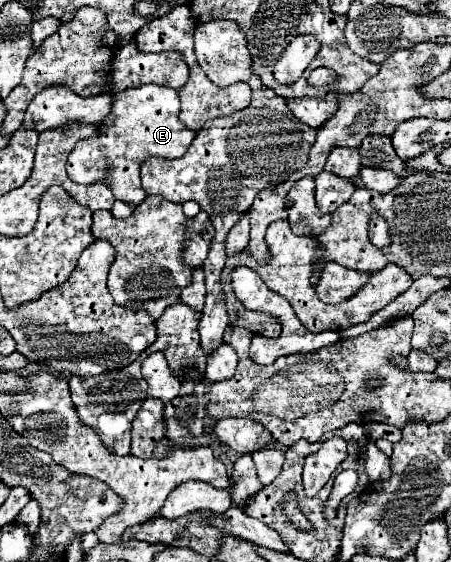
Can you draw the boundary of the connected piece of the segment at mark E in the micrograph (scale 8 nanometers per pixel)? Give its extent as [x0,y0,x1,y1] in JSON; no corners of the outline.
[67,85,197,207]

